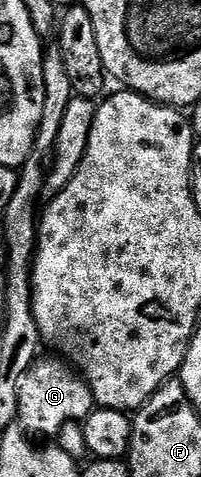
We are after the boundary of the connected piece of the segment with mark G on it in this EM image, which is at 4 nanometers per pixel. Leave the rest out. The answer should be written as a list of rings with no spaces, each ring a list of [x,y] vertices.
[[[43,356],[35,361],[27,369],[25,376],[21,376],[21,384],[17,388],[18,425],[22,426],[35,440],[58,439],[61,428],[65,428],[65,424],[82,423],[83,419],[88,418],[97,406],[90,388],[82,377],[66,361],[55,356],[50,357]]]

